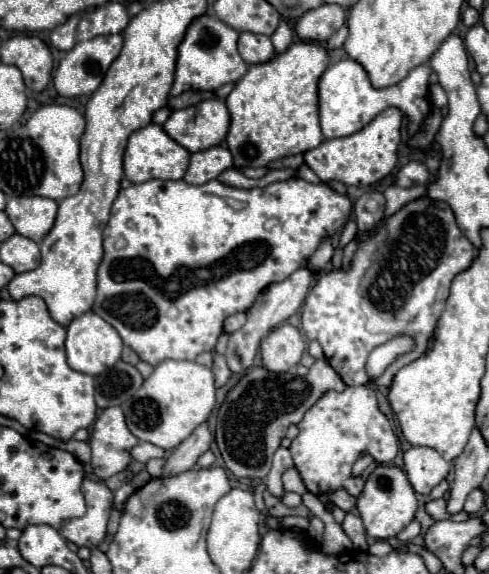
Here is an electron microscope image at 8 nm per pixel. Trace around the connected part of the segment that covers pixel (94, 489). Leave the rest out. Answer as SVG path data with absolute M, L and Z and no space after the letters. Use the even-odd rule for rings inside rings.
M83 481L83 495L87 501L87 513L83 517L65 521L61 535L77 547L95 549L101 545L107 533L107 519L113 507L113 493L103 481Z

